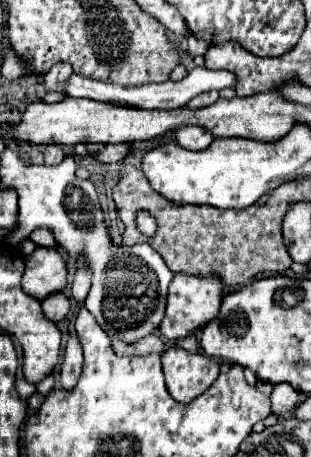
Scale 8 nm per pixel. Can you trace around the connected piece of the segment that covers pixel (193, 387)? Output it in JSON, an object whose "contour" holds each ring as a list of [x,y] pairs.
{"contour":[[[172,346],[162,354],[162,368],[168,392],[182,404],[192,402],[206,392],[220,374],[220,366],[214,358],[190,354],[178,346]]]}

